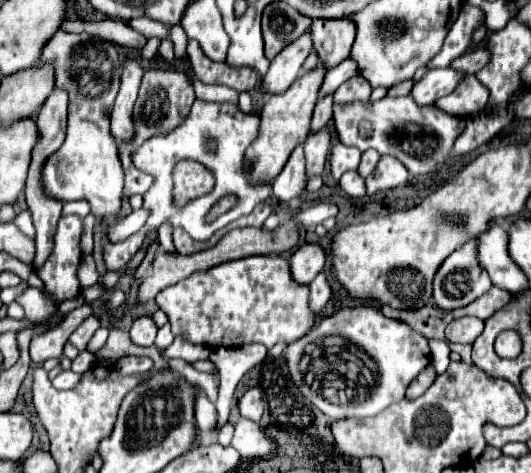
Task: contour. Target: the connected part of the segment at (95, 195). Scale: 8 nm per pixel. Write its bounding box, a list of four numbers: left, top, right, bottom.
[41,30,123,228]

